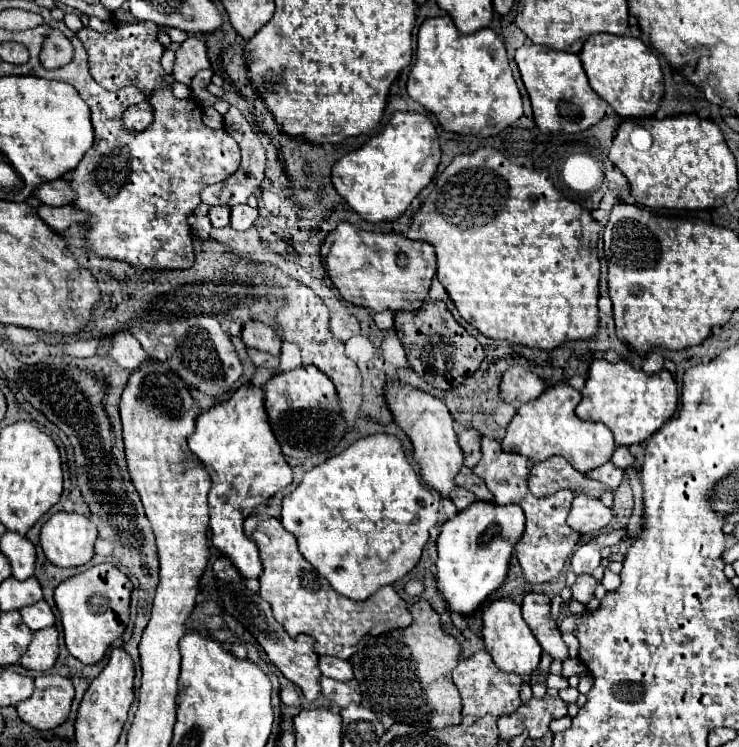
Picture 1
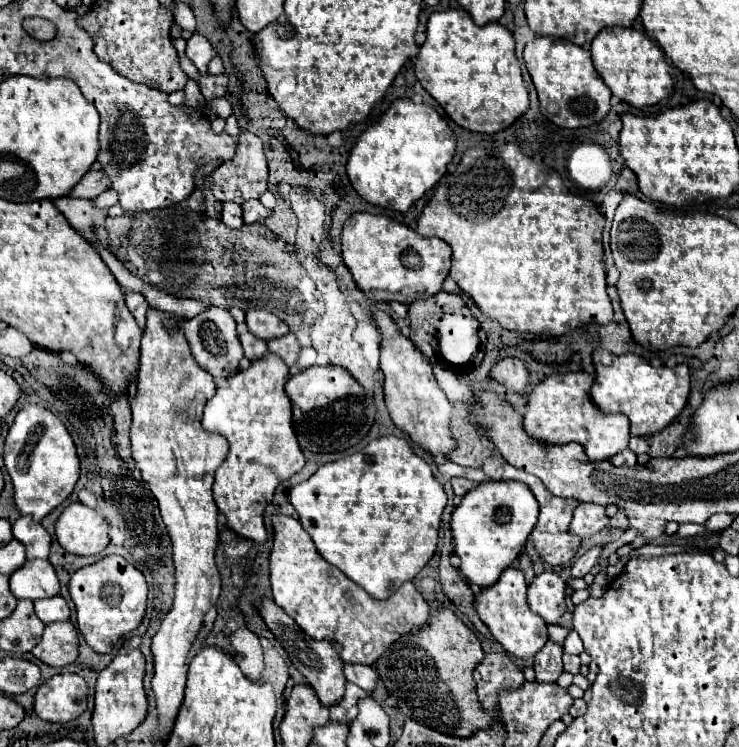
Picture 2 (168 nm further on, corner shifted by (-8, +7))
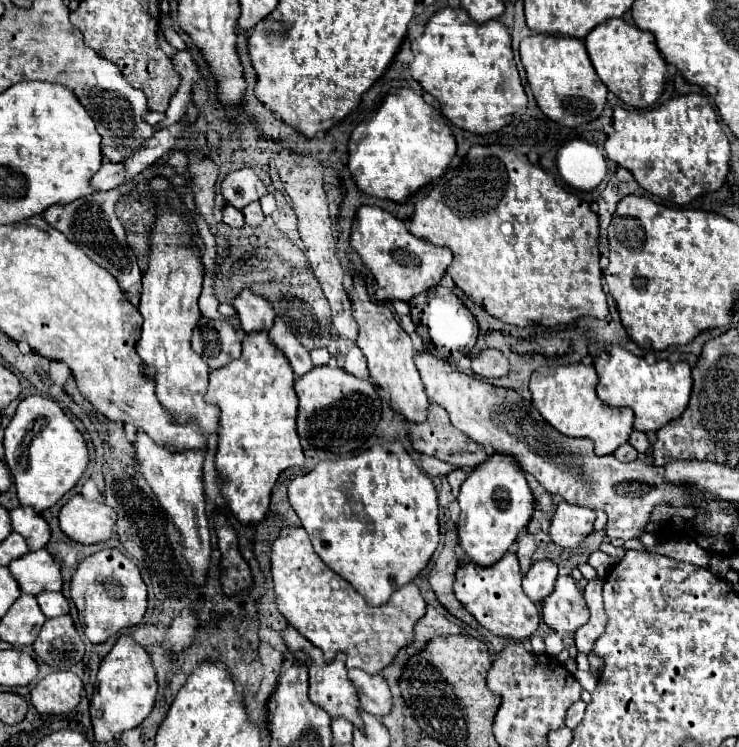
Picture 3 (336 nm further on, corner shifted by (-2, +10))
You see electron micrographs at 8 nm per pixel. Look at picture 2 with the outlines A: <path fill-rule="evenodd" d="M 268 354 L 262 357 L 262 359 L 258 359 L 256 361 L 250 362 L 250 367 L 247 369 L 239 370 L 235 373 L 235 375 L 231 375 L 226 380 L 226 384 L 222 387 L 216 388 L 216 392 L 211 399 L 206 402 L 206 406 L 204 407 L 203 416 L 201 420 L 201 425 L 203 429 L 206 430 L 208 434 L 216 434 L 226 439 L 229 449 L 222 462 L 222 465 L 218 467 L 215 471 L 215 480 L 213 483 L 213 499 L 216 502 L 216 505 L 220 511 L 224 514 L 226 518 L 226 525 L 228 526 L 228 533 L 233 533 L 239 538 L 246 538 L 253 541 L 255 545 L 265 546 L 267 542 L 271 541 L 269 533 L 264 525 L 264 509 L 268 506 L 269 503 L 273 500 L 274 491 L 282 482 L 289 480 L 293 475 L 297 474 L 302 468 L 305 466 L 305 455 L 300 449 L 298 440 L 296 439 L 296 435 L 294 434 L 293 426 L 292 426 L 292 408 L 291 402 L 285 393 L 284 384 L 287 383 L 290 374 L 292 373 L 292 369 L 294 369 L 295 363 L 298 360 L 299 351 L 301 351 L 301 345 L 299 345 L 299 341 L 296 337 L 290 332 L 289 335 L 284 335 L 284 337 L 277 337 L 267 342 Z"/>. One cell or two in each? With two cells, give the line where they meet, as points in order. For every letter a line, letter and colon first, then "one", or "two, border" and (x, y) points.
A: two, border (268, 353), (276, 354), (291, 369)

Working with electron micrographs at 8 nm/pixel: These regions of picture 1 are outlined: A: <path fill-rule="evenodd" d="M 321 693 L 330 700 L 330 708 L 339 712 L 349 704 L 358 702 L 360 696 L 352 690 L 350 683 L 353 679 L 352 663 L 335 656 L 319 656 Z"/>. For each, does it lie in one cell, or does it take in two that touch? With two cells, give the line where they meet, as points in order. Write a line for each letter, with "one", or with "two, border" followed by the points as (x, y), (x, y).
A: two, border (323, 676), (326, 675), (349, 683)

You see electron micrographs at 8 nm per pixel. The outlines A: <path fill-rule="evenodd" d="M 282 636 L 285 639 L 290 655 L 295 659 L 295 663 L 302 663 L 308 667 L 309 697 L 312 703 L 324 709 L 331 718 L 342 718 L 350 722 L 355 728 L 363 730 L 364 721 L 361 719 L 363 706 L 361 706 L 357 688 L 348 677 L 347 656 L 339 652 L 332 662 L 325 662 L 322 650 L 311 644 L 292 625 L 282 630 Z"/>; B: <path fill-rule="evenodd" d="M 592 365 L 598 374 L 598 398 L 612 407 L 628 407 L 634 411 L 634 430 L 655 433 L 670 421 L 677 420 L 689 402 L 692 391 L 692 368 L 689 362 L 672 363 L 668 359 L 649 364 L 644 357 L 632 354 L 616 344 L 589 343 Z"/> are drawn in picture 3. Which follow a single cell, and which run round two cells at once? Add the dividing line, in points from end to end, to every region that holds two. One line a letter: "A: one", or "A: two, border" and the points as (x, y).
A: one
B: one

